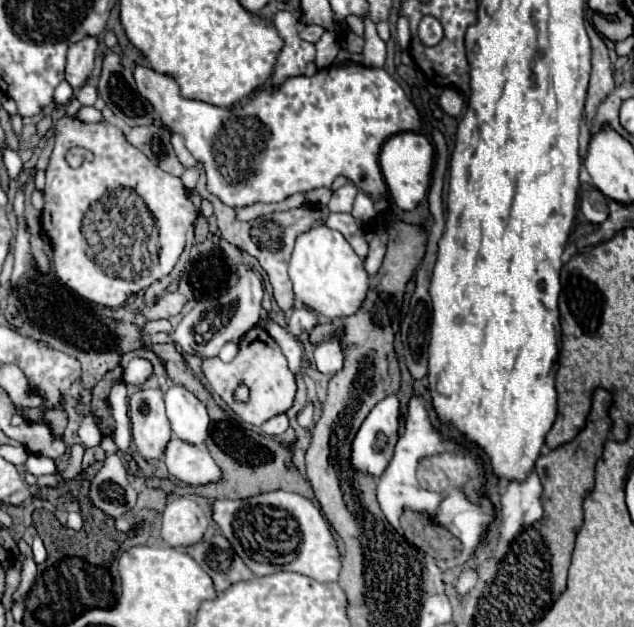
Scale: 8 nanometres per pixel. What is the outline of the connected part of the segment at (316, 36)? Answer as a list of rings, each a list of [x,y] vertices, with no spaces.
[[[306,26],[306,28],[300,32],[300,36],[302,36],[302,40],[306,40],[306,42],[318,42],[324,32],[326,32],[326,30],[324,30],[322,26]]]

